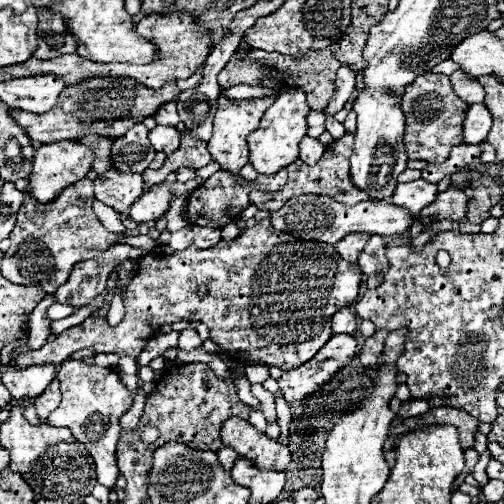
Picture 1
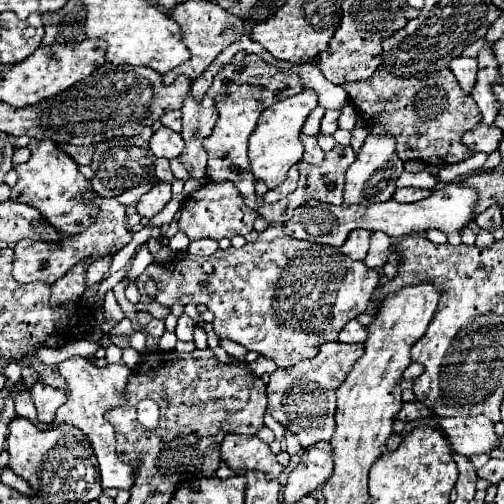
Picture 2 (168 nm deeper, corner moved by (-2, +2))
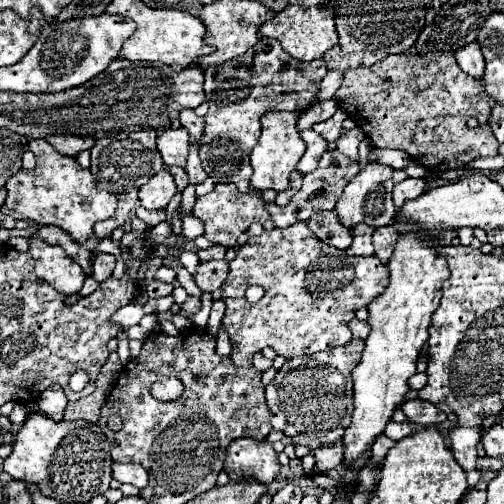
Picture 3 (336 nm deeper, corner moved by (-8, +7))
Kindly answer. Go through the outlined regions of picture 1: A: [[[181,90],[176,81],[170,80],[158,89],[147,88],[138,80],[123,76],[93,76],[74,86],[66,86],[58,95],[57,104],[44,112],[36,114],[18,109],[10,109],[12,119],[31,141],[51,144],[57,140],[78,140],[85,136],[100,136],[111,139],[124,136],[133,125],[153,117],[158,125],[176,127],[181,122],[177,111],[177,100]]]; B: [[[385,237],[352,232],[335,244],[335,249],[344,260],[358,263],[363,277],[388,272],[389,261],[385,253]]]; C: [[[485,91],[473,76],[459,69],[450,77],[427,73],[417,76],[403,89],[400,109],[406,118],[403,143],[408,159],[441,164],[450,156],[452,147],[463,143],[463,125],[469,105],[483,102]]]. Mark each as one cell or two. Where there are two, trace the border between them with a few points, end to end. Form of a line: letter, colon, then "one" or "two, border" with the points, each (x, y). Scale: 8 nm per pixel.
A: two, border (176, 101), (167, 101), (153, 116)
B: two, border (371, 235), (357, 257), (357, 262)
C: two, border (450, 77), (452, 90), (469, 104)

